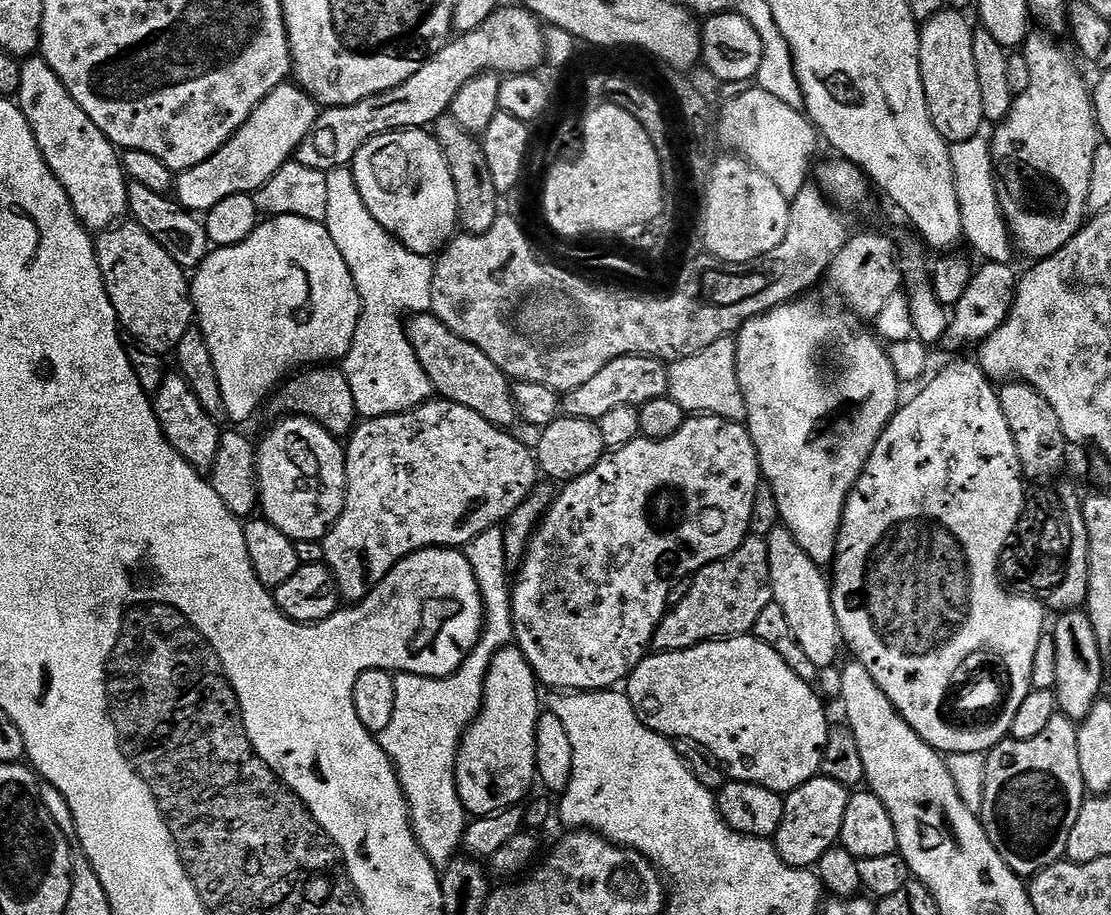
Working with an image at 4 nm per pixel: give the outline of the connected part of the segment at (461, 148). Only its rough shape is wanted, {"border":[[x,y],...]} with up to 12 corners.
{"border":[[450,114],[430,131],[450,166],[459,227],[490,230],[498,193],[483,143]]}

